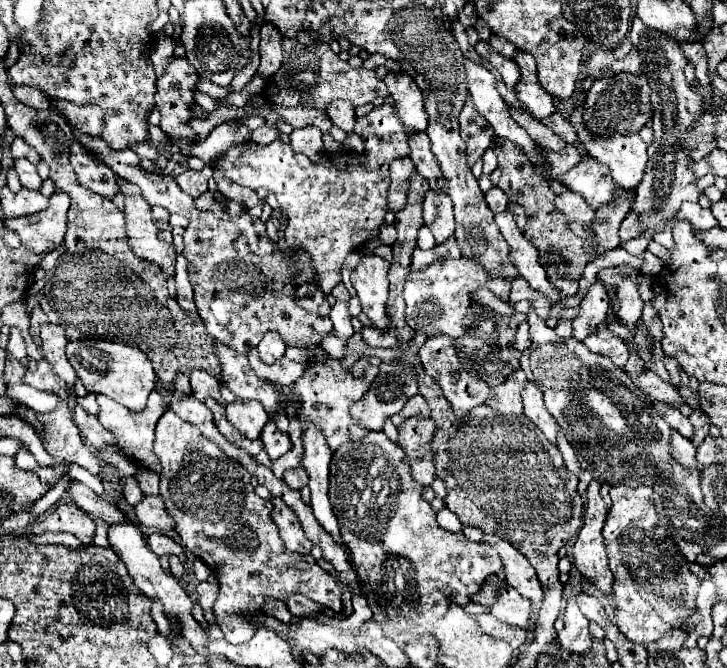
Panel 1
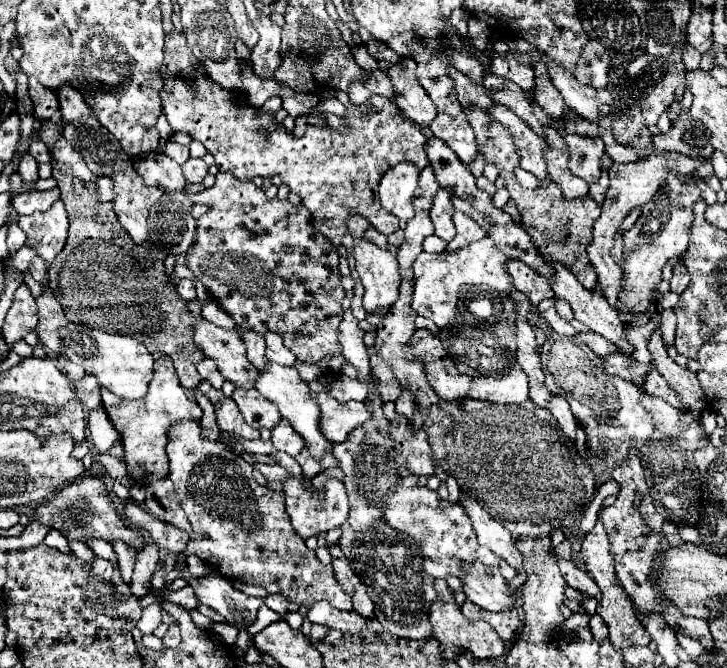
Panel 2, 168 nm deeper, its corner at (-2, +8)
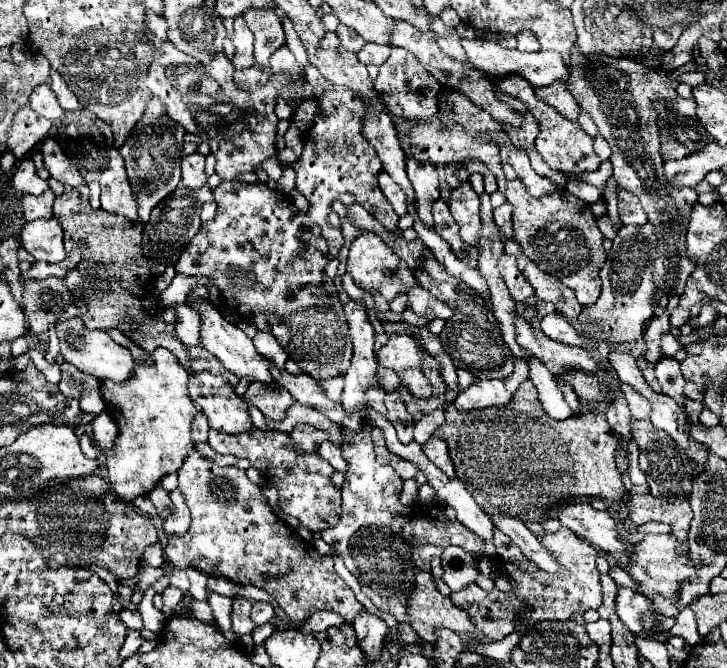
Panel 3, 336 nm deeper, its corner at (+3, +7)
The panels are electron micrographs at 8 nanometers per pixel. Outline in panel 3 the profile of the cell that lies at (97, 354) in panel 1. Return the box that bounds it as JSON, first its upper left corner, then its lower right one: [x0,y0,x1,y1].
[56,317,134,381]

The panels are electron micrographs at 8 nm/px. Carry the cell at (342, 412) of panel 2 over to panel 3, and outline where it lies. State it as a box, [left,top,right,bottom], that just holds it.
[266,401,342,443]

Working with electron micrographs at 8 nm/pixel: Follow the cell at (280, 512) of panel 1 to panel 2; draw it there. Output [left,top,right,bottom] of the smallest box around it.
[243,440,349,540]

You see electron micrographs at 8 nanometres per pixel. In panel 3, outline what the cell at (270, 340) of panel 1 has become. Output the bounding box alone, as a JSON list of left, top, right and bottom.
[252,331,288,367]

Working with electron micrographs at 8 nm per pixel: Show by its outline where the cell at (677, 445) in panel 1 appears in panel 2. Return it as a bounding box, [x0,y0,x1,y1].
[643,394,681,436]

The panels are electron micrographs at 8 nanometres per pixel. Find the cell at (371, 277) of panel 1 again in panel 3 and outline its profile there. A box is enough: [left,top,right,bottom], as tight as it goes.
[348,233,416,301]

